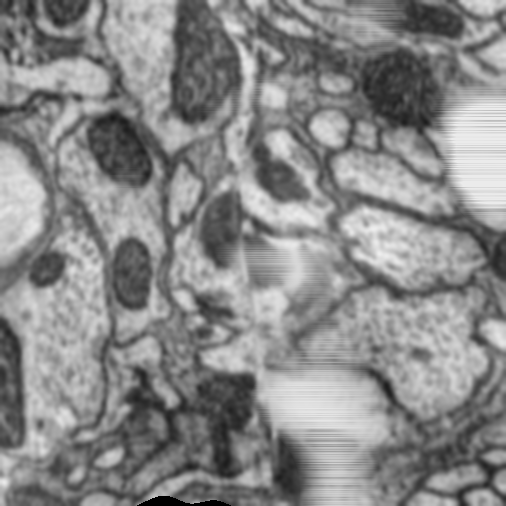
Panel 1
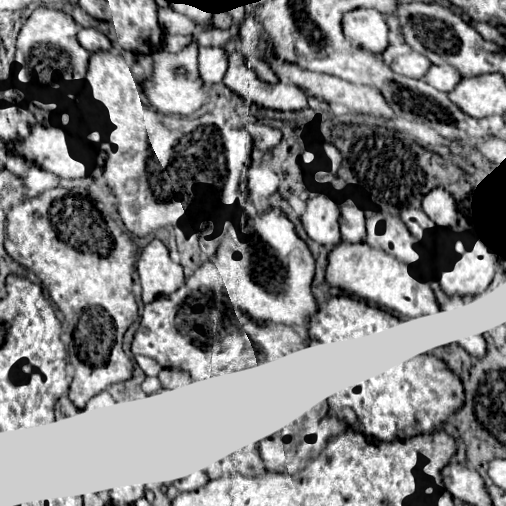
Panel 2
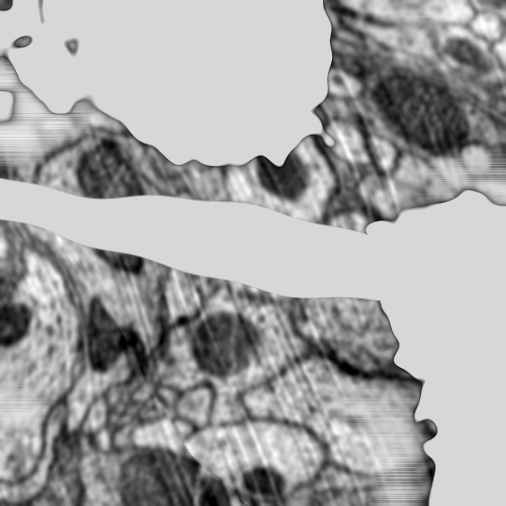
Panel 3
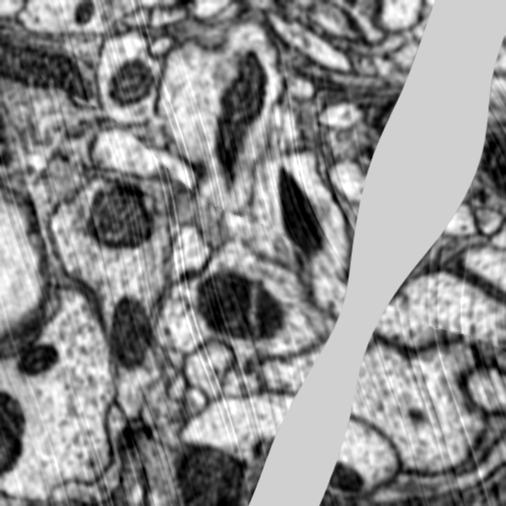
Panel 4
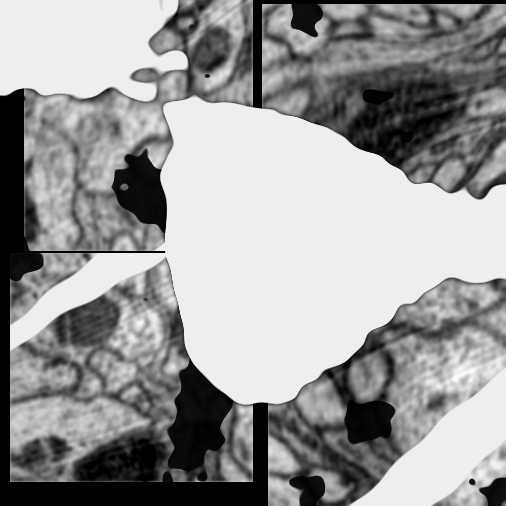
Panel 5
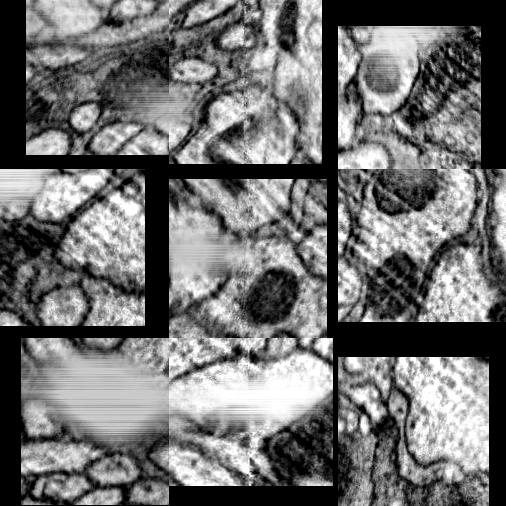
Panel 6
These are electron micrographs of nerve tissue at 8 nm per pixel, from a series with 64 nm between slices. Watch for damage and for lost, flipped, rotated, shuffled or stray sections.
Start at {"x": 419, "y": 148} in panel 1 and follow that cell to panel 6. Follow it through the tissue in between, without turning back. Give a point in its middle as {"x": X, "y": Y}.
{"x": 148, "y": 144}

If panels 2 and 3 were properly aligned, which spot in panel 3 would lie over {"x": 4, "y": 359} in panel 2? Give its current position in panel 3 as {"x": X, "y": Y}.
{"x": 22, "y": 354}

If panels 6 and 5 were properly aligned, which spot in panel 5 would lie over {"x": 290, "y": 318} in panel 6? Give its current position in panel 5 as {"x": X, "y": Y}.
{"x": 113, "y": 338}

